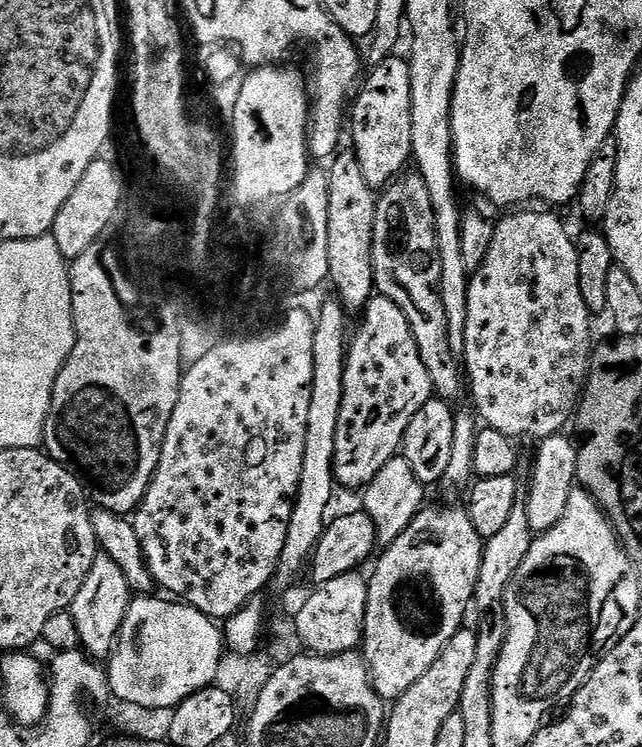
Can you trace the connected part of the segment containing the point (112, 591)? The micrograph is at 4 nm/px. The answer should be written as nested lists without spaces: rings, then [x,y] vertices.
[[[98,554],[90,566],[90,574],[86,574],[86,582],[82,582],[82,590],[78,590],[70,609],[74,626],[78,626],[80,648],[93,660],[104,662],[111,657],[116,640],[120,637],[120,627],[126,618],[128,604],[133,599],[134,593],[126,582],[126,574],[122,574],[122,569],[116,565],[114,558]]]

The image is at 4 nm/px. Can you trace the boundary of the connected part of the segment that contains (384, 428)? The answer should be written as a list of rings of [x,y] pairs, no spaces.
[[[373,294],[359,320],[360,329],[355,329],[346,349],[342,410],[332,462],[335,483],[357,490],[398,455],[410,418],[434,396],[430,375],[402,310],[390,298]]]

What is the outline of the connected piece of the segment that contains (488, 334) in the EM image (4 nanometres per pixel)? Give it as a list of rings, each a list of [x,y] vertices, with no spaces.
[[[512,210],[501,220],[495,221],[494,238],[484,261],[478,270],[471,273],[468,281],[468,301],[466,302],[466,338],[464,339],[463,371],[466,373],[467,383],[472,383],[472,400],[476,403],[475,411],[485,425],[502,434],[513,438],[519,436],[533,436],[533,441],[539,442],[547,436],[554,436],[565,431],[564,423],[573,419],[578,407],[578,397],[584,391],[584,381],[588,378],[588,366],[594,347],[592,340],[593,317],[588,311],[586,302],[582,302],[582,286],[578,286],[578,250],[573,233],[564,229],[564,224],[555,216],[555,211],[524,212],[528,210]]]

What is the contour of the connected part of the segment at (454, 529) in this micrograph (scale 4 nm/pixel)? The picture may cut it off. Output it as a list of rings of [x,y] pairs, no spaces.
[[[431,506],[421,508],[420,513],[410,522],[410,526],[406,526],[406,530],[402,530],[402,534],[398,534],[396,541],[387,545],[379,553],[379,556],[381,555],[380,561],[377,562],[376,569],[373,570],[372,576],[370,575],[368,580],[368,601],[366,602],[366,618],[364,619],[362,655],[368,664],[368,677],[372,679],[372,686],[380,695],[381,700],[394,702],[399,696],[406,694],[406,690],[410,686],[414,686],[414,682],[418,682],[418,678],[422,678],[422,674],[426,674],[426,670],[430,670],[430,666],[434,666],[434,658],[438,658],[442,646],[446,646],[446,642],[450,642],[450,638],[454,638],[454,634],[465,627],[464,615],[467,614],[468,608],[470,612],[472,595],[478,580],[478,566],[483,553],[484,540],[478,534],[478,530],[474,530],[468,513],[463,507],[431,508]]]

